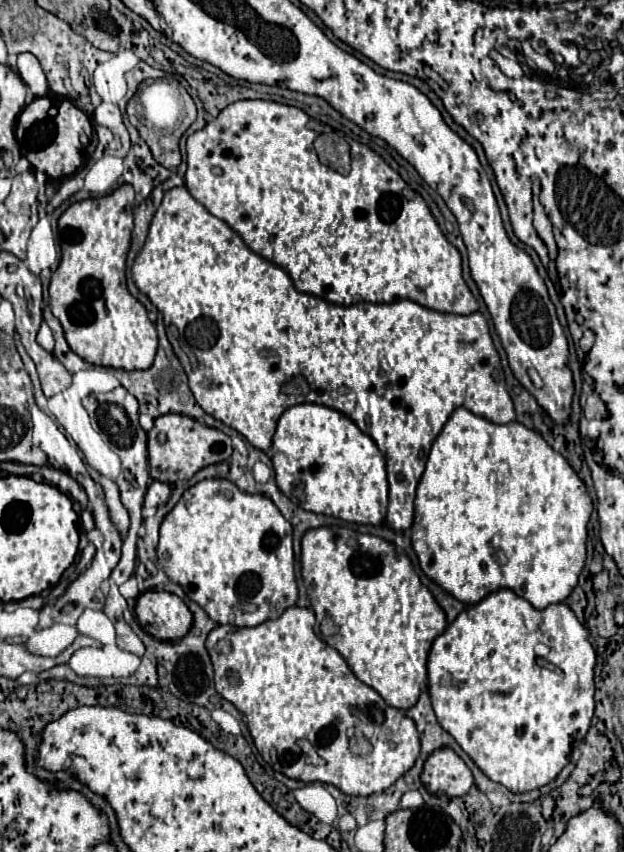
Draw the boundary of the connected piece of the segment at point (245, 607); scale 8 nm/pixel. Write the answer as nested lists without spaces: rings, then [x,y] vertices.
[[[206,479],[184,491],[182,499],[166,515],[160,527],[158,563],[170,581],[178,583],[184,593],[196,601],[218,625],[256,627],[264,621],[278,619],[298,601],[292,525],[282,517],[278,507],[268,497],[244,493],[226,479]]]

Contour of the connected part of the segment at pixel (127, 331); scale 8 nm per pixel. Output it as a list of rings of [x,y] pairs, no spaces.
[[[124,183],[106,197],[74,203],[62,213],[62,217],[58,219],[62,261],[50,281],[50,309],[54,317],[62,323],[70,349],[92,365],[126,369],[126,371],[152,367],[158,349],[154,323],[148,319],[144,305],[138,299],[134,299],[126,287],[126,253],[134,229],[132,197],[134,189]]]

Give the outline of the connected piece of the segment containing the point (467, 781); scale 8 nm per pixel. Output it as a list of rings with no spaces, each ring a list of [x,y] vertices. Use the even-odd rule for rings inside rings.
[[[448,747],[436,749],[422,771],[422,785],[428,793],[442,793],[446,797],[460,797],[470,791],[474,777],[468,765]]]

